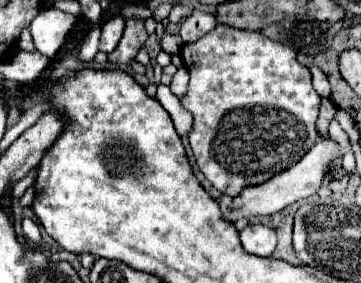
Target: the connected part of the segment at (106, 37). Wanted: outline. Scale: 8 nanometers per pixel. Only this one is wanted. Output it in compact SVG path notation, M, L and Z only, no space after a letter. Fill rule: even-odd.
M112 17L112 19L108 19L108 21L102 25L100 51L110 53L110 51L118 45L122 33L124 33L124 19L122 19L122 17Z

